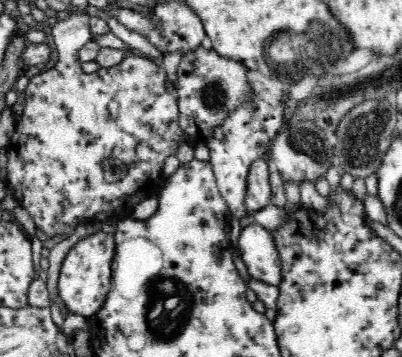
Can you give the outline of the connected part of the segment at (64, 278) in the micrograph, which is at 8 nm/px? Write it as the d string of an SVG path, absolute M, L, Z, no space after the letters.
M103 231L92 232L68 251L59 272L58 297L69 313L91 319L102 309L112 283L114 253L114 236Z

